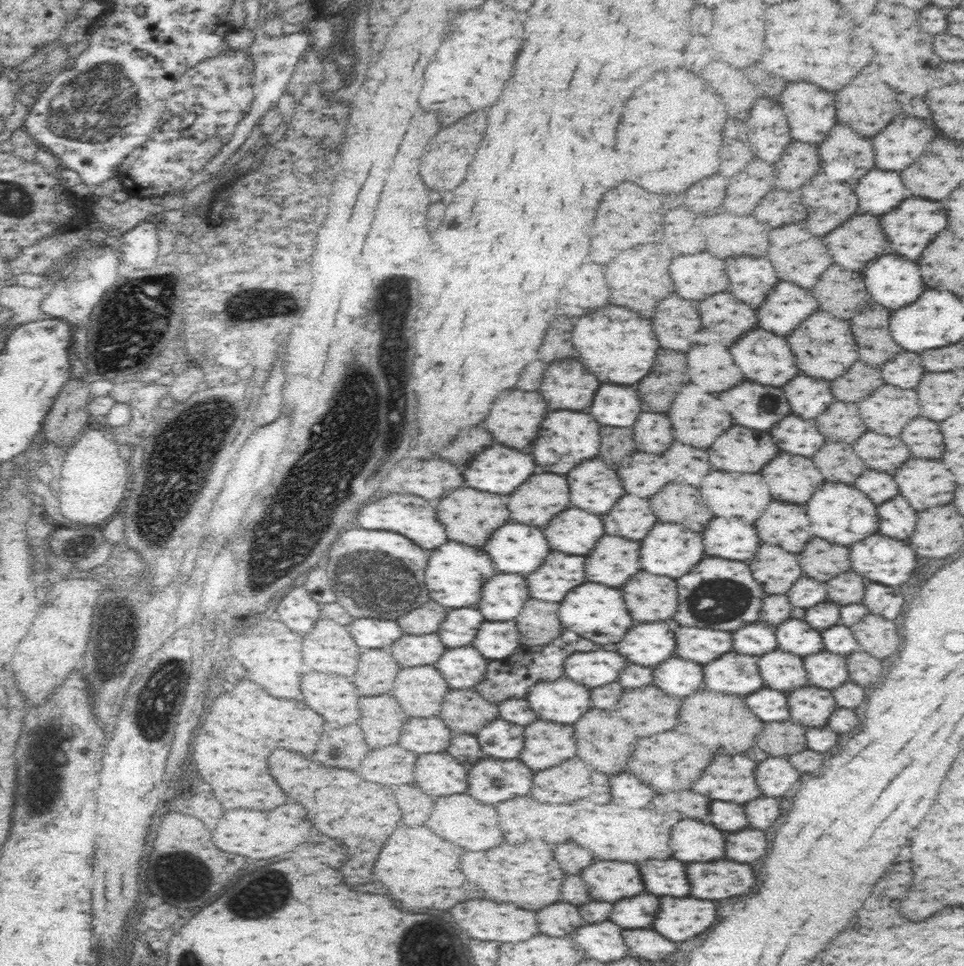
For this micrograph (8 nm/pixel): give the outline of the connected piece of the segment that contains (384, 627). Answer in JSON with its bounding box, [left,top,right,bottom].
[348,618,402,648]

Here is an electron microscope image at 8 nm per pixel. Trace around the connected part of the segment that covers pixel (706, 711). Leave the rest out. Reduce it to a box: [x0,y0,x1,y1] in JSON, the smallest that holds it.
[678,690,764,754]

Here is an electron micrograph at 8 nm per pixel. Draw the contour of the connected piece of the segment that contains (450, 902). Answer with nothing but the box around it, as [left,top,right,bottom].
[374,826,474,912]

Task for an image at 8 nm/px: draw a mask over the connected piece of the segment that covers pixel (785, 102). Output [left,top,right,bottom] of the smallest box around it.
[780,82,836,142]

